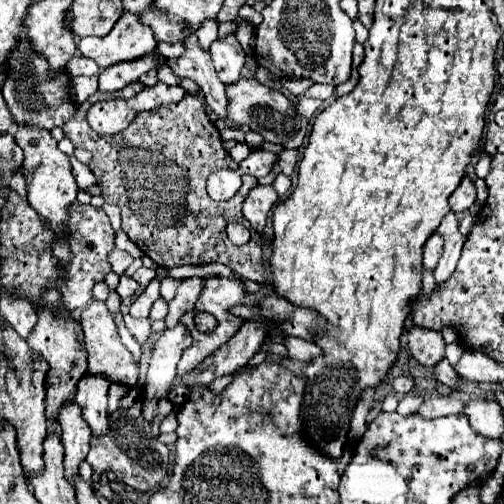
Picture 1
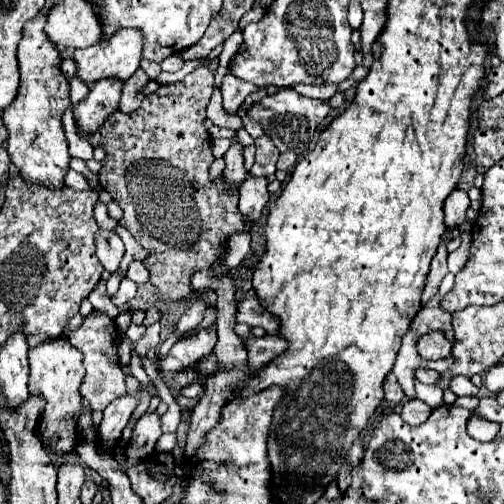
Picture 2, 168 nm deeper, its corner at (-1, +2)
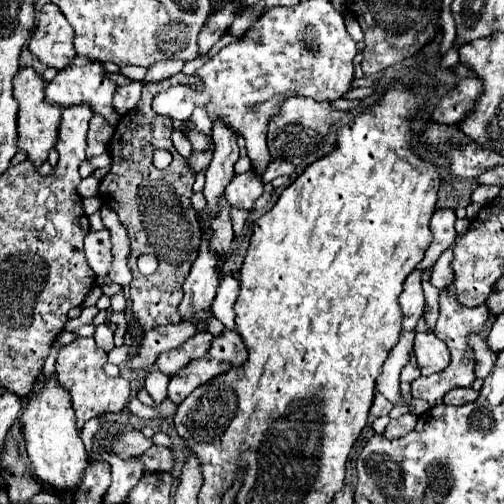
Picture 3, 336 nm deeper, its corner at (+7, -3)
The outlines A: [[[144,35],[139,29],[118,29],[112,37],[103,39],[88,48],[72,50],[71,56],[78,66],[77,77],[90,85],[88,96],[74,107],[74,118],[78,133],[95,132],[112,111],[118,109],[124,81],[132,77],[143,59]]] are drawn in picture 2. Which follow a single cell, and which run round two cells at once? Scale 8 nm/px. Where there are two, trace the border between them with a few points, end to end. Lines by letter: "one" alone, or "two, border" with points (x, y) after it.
A: two, border (123, 81), (115, 77), (104, 77), (90, 85)

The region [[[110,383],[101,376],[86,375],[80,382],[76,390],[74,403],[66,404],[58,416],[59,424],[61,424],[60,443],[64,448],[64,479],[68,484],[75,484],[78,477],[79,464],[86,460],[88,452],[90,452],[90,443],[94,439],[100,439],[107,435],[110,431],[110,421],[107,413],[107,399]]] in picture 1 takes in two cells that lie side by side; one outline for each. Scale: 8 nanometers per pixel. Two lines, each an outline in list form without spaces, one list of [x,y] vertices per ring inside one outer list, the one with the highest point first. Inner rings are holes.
[[[86,375],[78,382],[74,405],[80,408],[80,417],[88,425],[93,440],[110,431],[107,413],[109,385],[103,377],[94,375]]]
[[[74,403],[63,407],[58,421],[61,424],[60,443],[63,443],[64,448],[64,479],[67,479],[68,484],[73,486],[78,477],[79,464],[86,460],[93,439],[88,425],[80,417],[80,408]]]

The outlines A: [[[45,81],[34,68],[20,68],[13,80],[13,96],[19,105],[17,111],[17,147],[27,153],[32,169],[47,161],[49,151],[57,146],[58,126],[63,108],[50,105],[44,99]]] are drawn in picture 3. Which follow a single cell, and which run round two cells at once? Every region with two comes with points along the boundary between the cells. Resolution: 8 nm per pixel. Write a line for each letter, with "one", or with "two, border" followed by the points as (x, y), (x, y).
A: one

